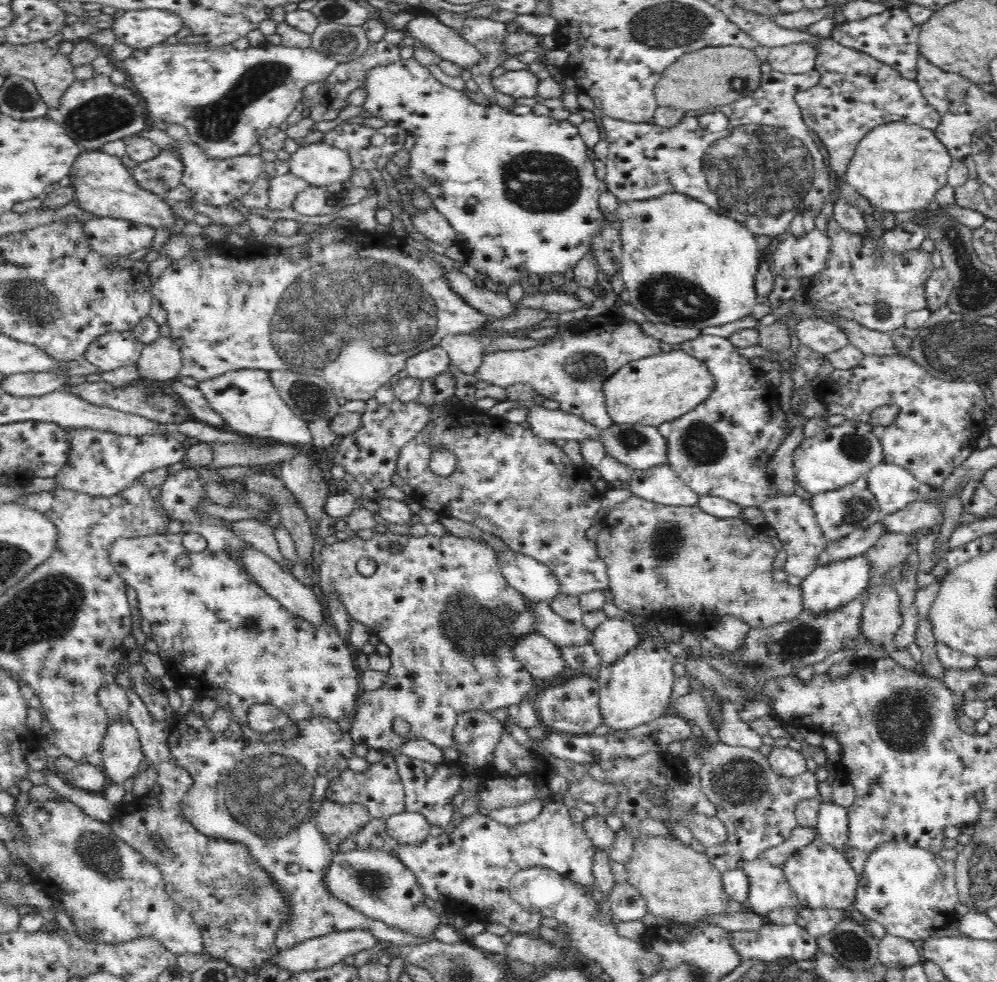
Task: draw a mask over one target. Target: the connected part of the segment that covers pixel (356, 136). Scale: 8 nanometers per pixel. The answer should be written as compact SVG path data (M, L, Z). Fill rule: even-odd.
M343 121L332 130L324 132L322 140L318 143L346 151L356 170L382 171L386 169L386 164L392 160L392 156L404 149L408 133L408 130L398 125L385 125L375 130ZM376 132L384 136L384 142L380 146L372 145L372 135Z

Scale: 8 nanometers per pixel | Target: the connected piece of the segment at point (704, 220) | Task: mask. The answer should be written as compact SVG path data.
M666 193L656 197L645 199L644 201L628 202L628 204L620 203L616 212L622 219L621 240L623 245L622 256L622 280L625 284L625 299L644 313L648 318L648 322L658 322L658 320L668 320L670 324L679 327L697 328L701 330L705 326L718 326L728 322L735 322L746 317L757 304L754 299L754 276L760 268L762 252L758 250L758 240L755 235L748 230L742 223L735 219L728 218L726 215L720 215L719 212L712 210L708 205L700 202L698 199L692 198L688 194Z

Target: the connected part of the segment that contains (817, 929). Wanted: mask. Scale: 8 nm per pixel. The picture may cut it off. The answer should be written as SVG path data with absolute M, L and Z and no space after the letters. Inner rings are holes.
M799 908L796 923L803 926L812 936L819 939L835 930L843 921L843 911L836 909L806 909Z

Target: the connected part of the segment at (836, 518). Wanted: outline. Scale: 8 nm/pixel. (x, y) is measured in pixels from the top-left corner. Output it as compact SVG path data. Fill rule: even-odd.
M860 474L858 478L854 478L852 482L846 482L836 490L824 490L824 492L812 494L811 505L829 541L842 538L858 529L866 530L878 523L883 516L878 499L869 489L866 474Z

